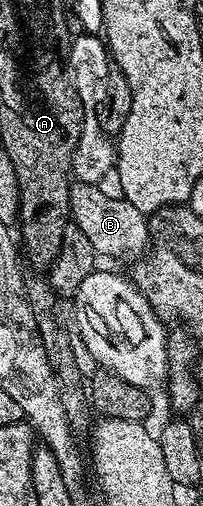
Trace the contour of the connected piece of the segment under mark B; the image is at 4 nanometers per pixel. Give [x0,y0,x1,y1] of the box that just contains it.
[70,182,150,260]

